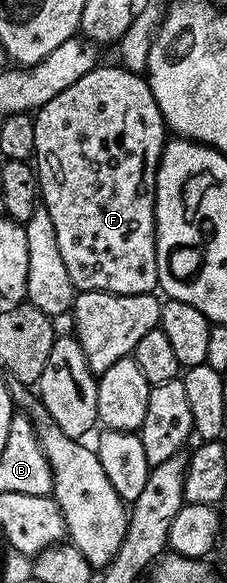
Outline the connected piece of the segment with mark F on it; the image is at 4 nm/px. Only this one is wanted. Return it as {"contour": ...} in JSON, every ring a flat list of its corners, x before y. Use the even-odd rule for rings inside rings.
{"contour":[[98,66,74,86,66,86,62,94,50,98,35,113,34,128,34,167,36,177,40,180,40,200,42,206,50,214,54,222,54,238,58,238,58,254,62,254,62,263,70,273,70,282,80,292,109,292,110,294,146,294,155,293,160,279,158,278,158,254,156,253,156,175,160,159,164,153,166,143,166,125,162,110,158,110,158,102,150,90,147,79,141,73,131,72,122,66,104,68]]}

